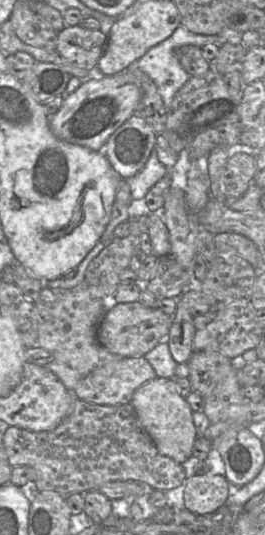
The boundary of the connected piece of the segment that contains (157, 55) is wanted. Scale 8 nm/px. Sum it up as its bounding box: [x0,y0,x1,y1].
[136,24,242,111]

